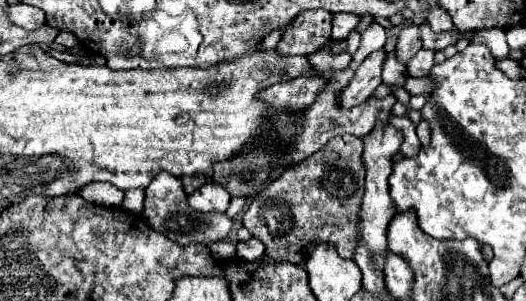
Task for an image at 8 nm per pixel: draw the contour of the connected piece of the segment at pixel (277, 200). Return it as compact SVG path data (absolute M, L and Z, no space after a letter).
M339 135L331 139L321 151L289 167L279 179L269 183L265 191L255 195L253 203L243 215L243 225L257 239L263 241L263 245L267 247L265 255L269 255L275 261L289 261L303 265L319 243L331 243L341 257L353 259L353 249L357 245L357 219L359 219L357 209L361 205L365 191L365 167L361 161L361 153L363 153L363 141L359 137Z

